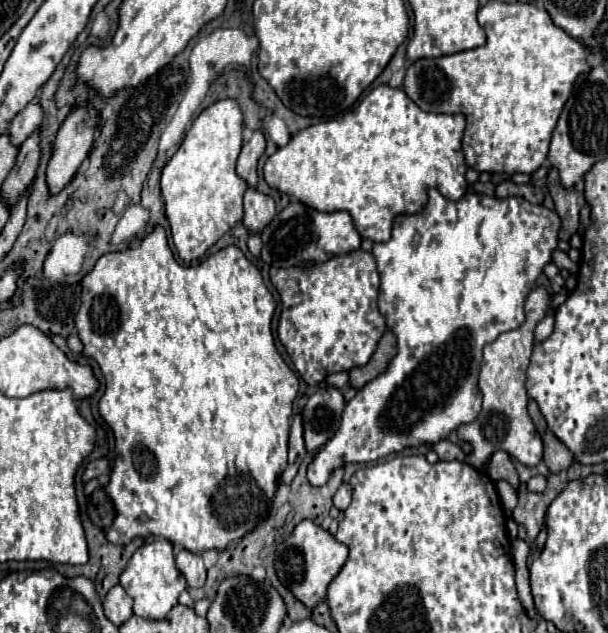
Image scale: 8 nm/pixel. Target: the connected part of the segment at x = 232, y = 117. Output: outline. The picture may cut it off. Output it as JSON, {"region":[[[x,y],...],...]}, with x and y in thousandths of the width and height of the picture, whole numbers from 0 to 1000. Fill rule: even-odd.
{"region":[[[385,156],[339,169],[313,197],[299,229],[266,267],[266,311],[283,381],[299,412],[332,406],[372,365],[398,346],[405,286],[388,276],[388,248],[398,232],[398,179]]]}

